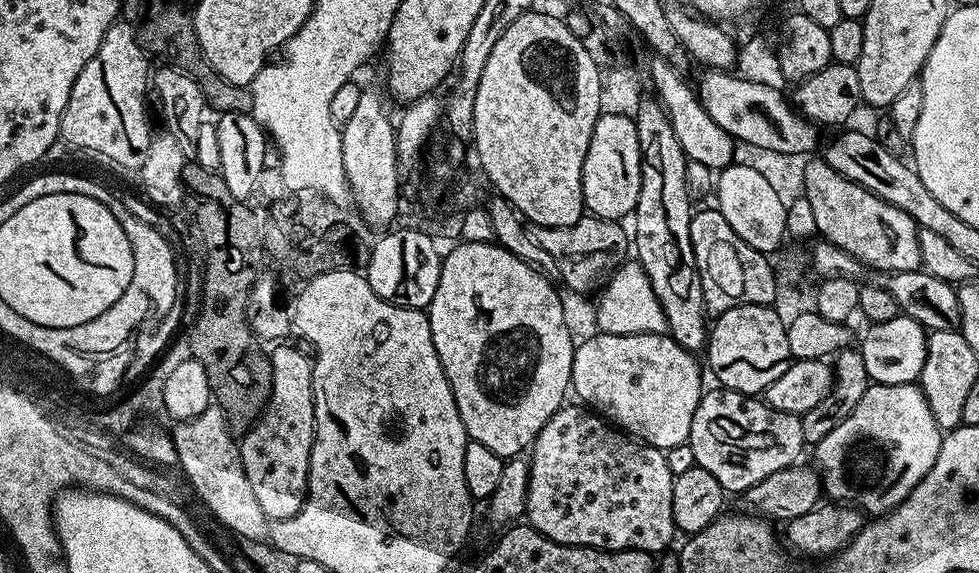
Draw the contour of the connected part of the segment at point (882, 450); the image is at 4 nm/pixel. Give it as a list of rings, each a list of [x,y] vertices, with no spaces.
[[[869,383],[866,394],[862,394],[862,399],[858,402],[858,406],[854,406],[854,410],[850,410],[850,414],[846,414],[846,418],[842,418],[842,422],[838,422],[838,426],[834,426],[834,430],[830,430],[830,434],[826,434],[826,438],[822,438],[822,442],[818,442],[814,446],[814,452],[816,452],[816,461],[814,461],[814,464],[820,474],[823,495],[827,497],[829,501],[846,504],[853,508],[859,508],[861,512],[872,518],[883,516],[885,512],[893,512],[893,510],[914,490],[914,486],[918,486],[918,482],[928,473],[930,466],[934,466],[934,462],[938,458],[941,439],[942,430],[938,426],[938,422],[934,422],[934,414],[930,414],[930,406],[922,394],[919,383]]]

